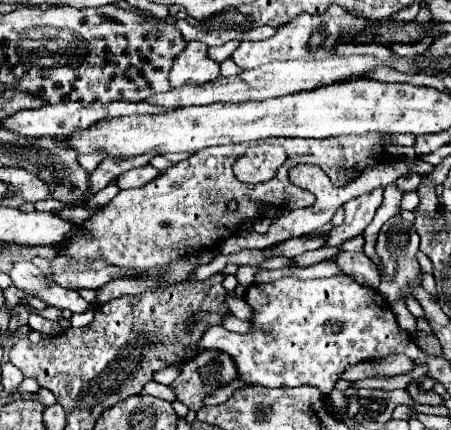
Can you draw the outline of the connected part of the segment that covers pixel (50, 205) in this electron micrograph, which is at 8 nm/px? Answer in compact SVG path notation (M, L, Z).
M53 198L37 201L34 204L35 210L40 212L53 212L64 209L65 206L60 201L57 201Z

